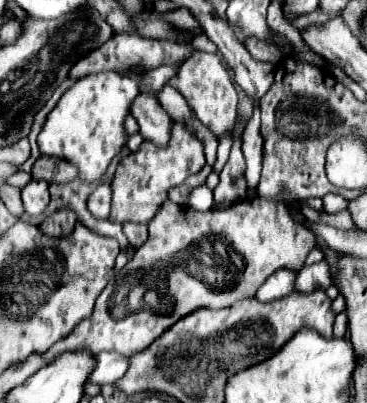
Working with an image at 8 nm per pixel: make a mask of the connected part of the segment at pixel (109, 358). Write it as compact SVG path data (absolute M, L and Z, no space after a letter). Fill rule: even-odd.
M99 352L93 358L97 362L89 374L89 382L93 384L115 384L127 370L127 358L117 352Z

